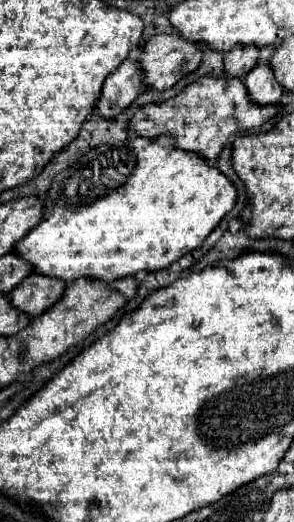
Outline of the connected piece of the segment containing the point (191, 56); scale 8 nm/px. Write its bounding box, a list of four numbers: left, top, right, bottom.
[140,34,202,90]

